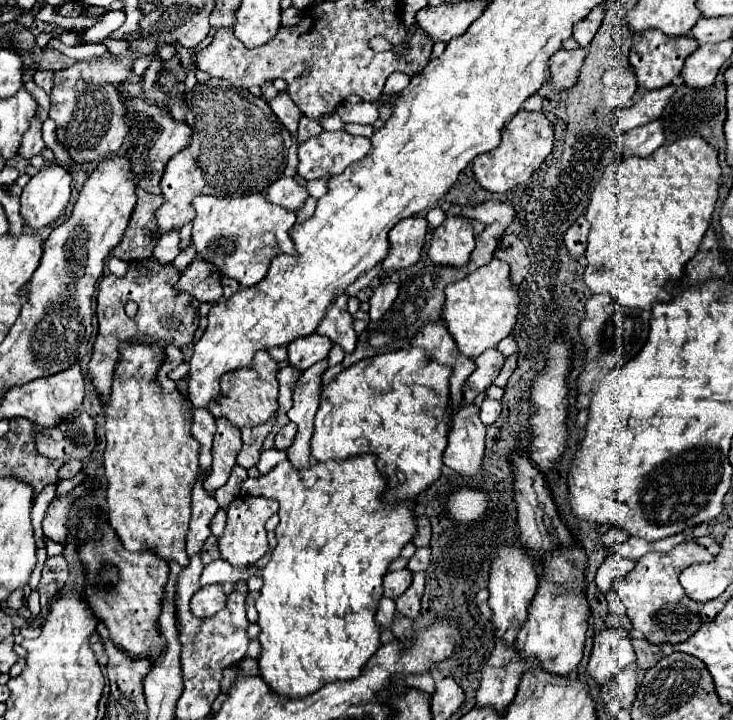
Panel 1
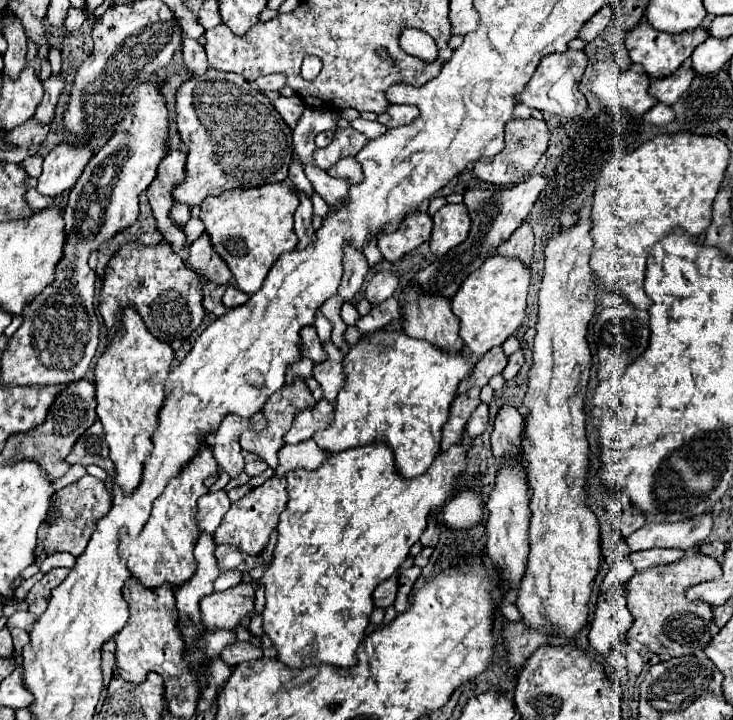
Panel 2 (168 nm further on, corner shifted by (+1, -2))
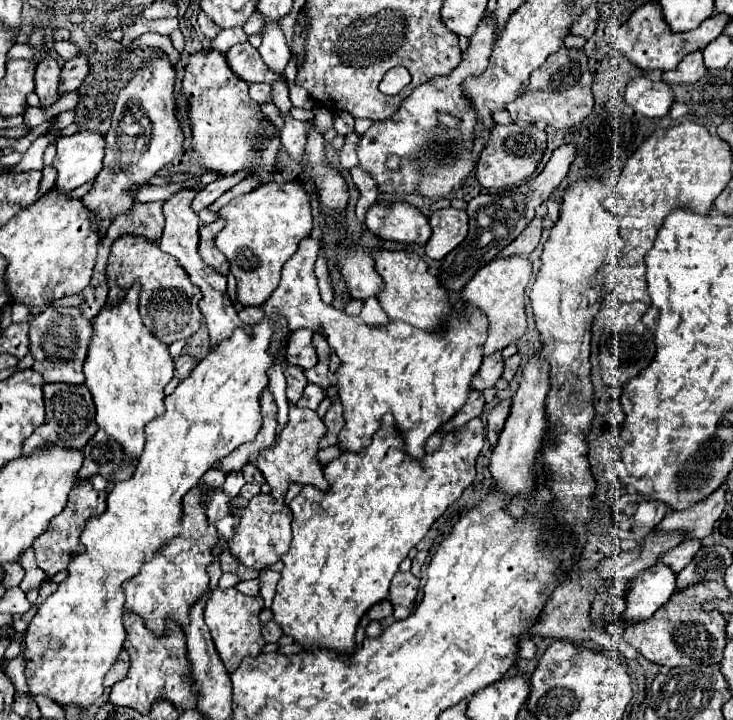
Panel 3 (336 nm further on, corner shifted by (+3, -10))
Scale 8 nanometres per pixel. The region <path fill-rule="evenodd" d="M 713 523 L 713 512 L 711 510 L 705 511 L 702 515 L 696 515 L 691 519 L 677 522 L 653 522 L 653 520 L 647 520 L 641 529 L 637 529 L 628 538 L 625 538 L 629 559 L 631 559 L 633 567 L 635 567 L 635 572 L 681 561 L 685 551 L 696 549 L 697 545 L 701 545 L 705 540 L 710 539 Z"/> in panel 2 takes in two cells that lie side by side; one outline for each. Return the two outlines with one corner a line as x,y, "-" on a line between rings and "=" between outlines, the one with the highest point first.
711,510
677,522
647,520
641,529
625,538
627,551
631,553
652,548
675,548
685,552
696,549
697,545
710,539
713,523
=
652,548
643,551
629,553
629,559
635,567
635,572
646,571
650,567
658,565
669,565
677,563
684,557
685,552
682,549
675,548

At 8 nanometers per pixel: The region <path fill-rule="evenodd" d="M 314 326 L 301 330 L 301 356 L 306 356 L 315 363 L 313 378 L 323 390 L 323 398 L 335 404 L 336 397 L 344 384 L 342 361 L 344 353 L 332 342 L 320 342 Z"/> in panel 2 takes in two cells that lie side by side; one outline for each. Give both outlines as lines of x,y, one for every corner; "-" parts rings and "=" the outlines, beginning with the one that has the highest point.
314,326
303,327
301,330
302,349
301,356
306,356
314,363
321,363
327,359
323,343
320,342
318,333
=
332,342
323,343
327,359
315,363
313,378
318,381
323,390
323,398
335,404
336,397
344,384
342,361
344,353

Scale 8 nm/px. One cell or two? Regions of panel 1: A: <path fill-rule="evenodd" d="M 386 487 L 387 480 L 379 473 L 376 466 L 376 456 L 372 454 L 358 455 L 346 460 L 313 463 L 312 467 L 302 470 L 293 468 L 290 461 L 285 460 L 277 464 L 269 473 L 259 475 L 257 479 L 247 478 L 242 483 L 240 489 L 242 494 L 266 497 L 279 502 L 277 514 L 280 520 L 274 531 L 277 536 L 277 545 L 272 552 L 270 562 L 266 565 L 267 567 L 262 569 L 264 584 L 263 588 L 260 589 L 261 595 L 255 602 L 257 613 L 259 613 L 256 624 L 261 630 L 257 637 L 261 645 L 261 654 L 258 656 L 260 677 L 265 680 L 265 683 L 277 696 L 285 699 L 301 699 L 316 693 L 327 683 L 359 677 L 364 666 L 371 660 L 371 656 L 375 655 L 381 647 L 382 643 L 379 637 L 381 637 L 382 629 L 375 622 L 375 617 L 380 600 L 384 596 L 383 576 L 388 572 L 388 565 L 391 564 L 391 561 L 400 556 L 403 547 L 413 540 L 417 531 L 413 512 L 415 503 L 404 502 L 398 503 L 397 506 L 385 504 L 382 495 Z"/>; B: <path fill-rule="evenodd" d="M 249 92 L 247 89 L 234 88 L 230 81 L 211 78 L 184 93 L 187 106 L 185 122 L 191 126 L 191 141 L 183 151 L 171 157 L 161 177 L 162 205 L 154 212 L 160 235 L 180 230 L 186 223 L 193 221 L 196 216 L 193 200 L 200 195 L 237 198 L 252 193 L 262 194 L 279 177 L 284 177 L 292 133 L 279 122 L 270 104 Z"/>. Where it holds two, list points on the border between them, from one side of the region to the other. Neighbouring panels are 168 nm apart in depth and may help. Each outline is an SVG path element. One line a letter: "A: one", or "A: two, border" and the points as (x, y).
A: one
B: one

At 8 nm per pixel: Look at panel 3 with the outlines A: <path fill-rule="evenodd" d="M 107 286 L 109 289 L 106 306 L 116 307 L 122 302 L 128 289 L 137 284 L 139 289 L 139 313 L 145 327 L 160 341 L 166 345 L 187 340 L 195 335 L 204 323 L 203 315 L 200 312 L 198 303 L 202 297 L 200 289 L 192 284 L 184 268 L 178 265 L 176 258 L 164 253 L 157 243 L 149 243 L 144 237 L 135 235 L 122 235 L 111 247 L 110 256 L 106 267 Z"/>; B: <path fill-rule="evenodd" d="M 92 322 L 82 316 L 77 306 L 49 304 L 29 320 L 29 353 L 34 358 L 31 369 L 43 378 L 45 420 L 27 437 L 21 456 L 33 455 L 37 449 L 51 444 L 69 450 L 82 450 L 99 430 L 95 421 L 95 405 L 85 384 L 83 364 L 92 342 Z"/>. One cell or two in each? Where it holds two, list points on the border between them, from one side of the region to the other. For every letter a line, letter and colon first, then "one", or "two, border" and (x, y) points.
A: one
B: two, border (45, 383), (65, 382), (84, 384)

